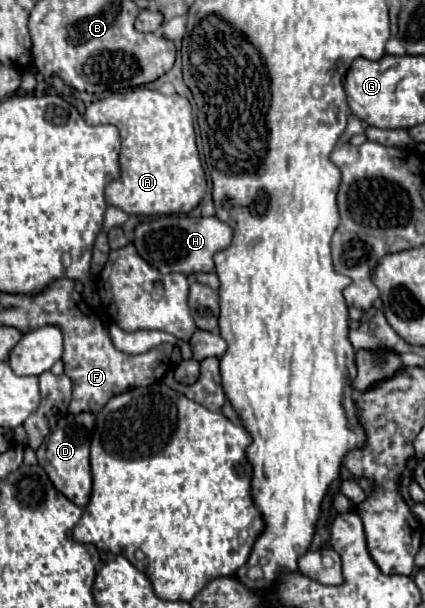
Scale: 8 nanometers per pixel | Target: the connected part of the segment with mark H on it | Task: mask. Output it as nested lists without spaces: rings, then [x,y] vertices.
[[[163,215],[159,219],[139,223],[135,227],[133,245],[149,265],[161,273],[209,273],[213,271],[213,255],[231,245],[233,229],[217,217],[189,217],[189,215]]]

